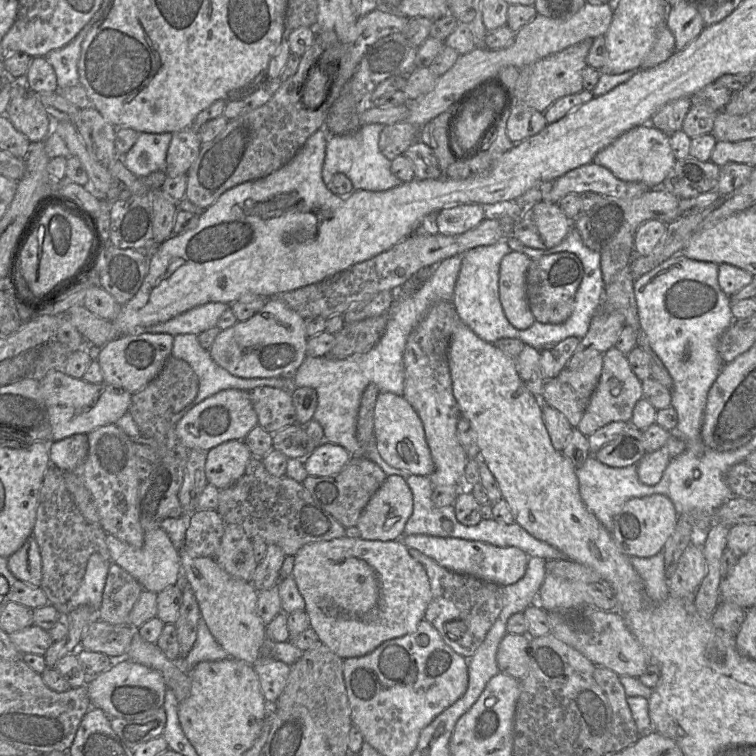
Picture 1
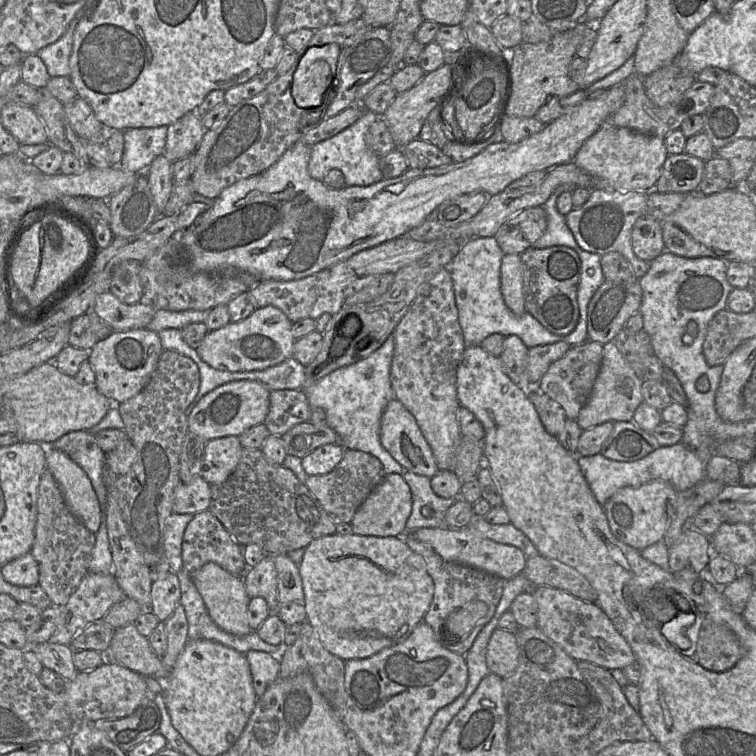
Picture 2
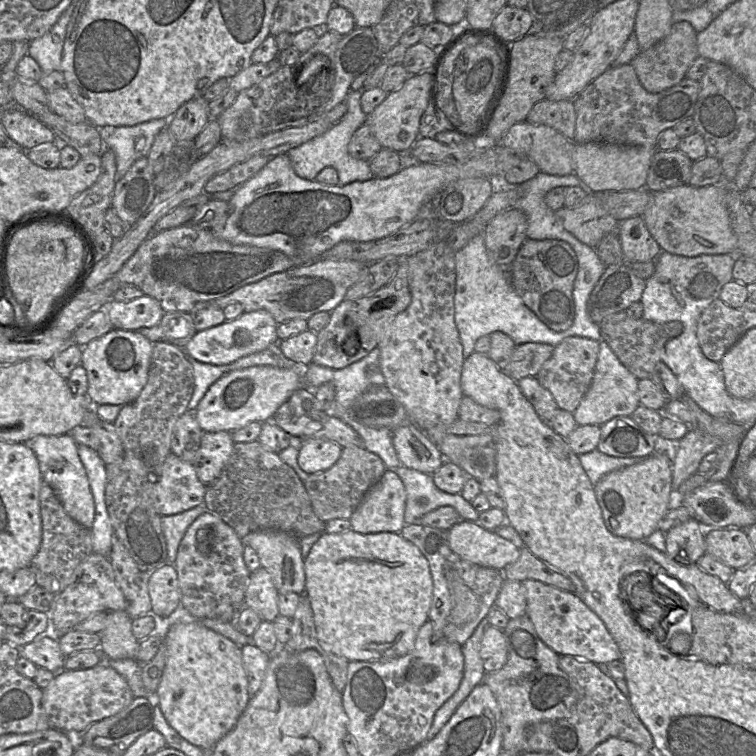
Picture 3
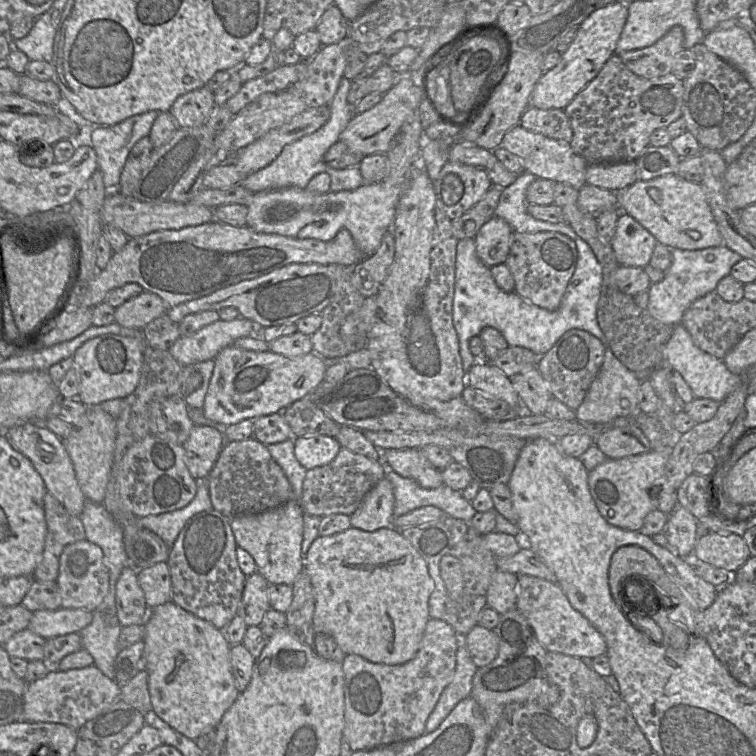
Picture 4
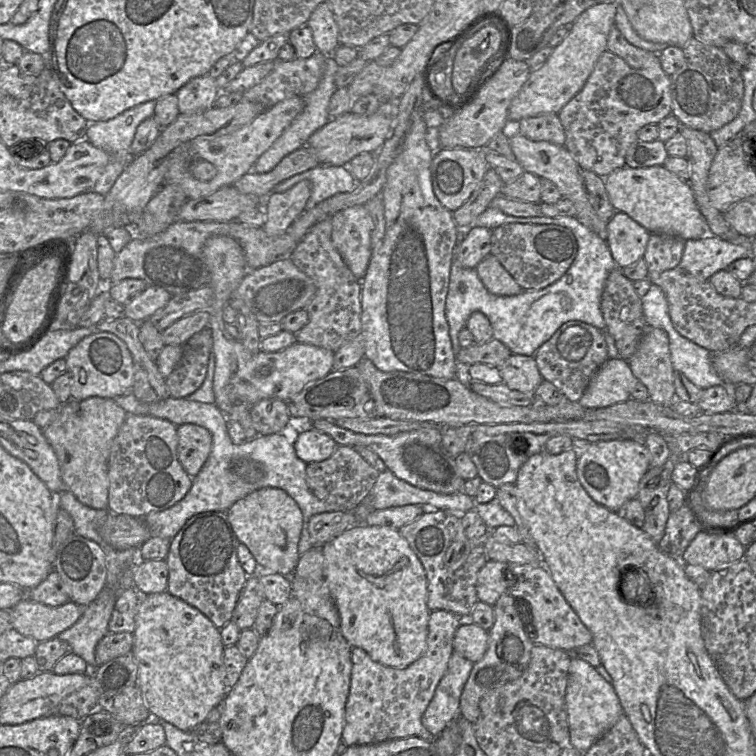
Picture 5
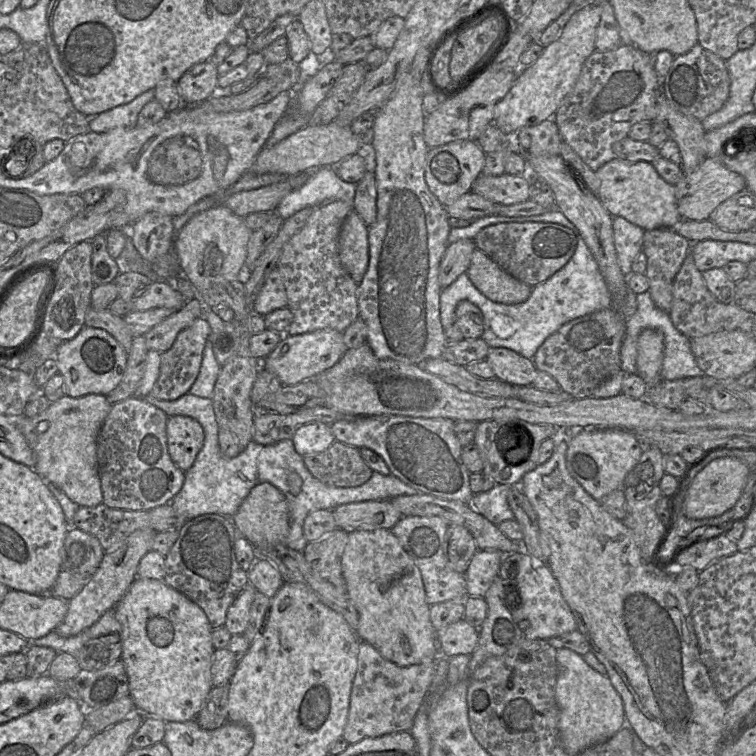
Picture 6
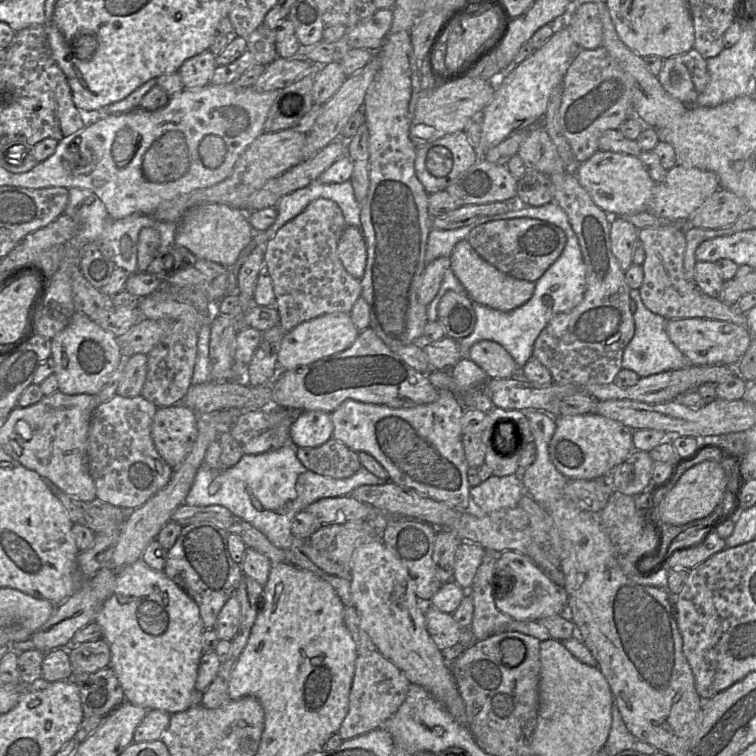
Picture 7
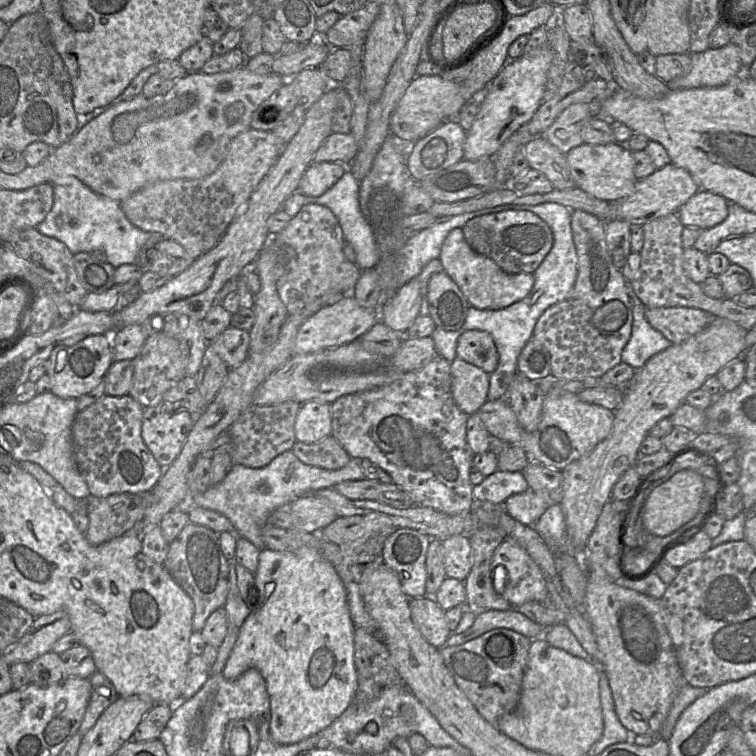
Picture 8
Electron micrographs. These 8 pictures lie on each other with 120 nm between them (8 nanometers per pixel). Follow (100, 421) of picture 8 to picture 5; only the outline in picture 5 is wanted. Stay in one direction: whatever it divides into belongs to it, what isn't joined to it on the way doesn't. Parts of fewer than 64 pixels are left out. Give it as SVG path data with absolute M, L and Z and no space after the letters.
M128 413L109 455L108 510L142 518L179 502L190 490L192 478L179 462L177 445L177 426L169 420Z

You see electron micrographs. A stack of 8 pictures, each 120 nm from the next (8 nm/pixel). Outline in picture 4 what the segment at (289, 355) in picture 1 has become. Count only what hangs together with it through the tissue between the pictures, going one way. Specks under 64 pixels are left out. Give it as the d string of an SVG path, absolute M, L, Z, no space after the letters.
M242 316L231 321L219 319L193 334L181 336L168 351L182 365L196 364L215 359L221 350L239 338L262 339L262 328Z

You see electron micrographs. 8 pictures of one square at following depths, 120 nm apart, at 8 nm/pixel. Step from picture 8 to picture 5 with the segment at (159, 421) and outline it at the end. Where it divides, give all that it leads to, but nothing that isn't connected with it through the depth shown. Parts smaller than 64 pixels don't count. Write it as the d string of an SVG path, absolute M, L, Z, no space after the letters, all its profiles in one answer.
M196 424L177 426L177 456L183 469L193 478L201 470L212 449L212 435Z

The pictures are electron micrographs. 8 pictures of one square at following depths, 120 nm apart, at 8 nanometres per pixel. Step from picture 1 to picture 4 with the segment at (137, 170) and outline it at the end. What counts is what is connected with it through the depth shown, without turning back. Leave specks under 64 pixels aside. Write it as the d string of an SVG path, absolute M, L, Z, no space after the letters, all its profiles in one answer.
M147 111L107 127L92 130L91 140L98 169L108 191L118 189L120 177L132 147L149 135L159 112Z

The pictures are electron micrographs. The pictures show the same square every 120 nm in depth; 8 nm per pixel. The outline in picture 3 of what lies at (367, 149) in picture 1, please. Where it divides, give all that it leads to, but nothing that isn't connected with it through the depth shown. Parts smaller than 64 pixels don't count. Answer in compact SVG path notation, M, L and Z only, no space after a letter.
M350 89L345 100L347 112L342 119L336 124L333 124L324 134L286 153L297 176L305 180L313 181L324 168L332 167L338 173L338 186L345 186L352 182L364 182L374 177L370 169L369 161L353 158L348 152L348 144L352 135L365 124L367 118L367 115L361 108L361 95L362 91Z

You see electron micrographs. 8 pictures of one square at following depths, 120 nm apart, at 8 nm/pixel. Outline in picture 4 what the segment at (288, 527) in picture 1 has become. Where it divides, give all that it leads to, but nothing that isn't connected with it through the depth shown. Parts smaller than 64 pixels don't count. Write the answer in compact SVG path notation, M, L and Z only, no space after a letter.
M248 438L242 441L227 441L215 466L208 475L208 484L213 509L228 518L262 513L294 499L292 487L282 468L273 459L267 446L256 438Z

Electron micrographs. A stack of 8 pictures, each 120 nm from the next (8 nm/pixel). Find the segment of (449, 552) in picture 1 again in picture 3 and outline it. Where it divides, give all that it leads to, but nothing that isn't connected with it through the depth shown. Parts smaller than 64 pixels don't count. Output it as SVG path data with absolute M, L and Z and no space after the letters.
M467 520L448 530L448 541L452 551L462 559L500 571L520 556L520 549L512 542Z

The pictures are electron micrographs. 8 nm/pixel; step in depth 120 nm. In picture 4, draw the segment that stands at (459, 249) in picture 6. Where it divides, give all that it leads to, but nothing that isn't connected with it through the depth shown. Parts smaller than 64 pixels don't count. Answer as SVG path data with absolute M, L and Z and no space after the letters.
M493 216L474 237L478 258L487 267L504 264L509 254L514 231L502 218Z

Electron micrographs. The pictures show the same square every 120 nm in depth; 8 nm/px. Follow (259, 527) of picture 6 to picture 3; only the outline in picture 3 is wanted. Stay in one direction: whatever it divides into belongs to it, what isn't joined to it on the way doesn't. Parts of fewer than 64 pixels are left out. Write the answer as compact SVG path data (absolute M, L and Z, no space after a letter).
M260 530L249 533L242 542L256 551L261 567L271 575L279 594L305 593L306 577L299 539L285 532Z

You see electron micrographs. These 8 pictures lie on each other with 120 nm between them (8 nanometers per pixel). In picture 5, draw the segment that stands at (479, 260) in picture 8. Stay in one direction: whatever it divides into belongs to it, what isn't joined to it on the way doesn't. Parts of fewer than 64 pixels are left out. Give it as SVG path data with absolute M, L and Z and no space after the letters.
M491 254L486 256L475 270L485 288L494 295L514 296L523 291L498 259Z

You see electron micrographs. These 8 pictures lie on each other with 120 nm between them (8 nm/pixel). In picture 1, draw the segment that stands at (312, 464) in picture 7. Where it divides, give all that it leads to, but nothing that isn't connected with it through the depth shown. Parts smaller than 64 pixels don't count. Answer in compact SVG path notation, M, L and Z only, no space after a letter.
M351 457L343 469L332 476L307 476L303 486L314 501L330 513L344 528L354 527L370 498L386 480L387 475L375 462L365 457Z

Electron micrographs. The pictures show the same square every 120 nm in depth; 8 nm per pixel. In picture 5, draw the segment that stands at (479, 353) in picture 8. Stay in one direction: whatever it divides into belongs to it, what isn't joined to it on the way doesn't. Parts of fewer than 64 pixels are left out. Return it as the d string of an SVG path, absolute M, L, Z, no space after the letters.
M511 354L498 368L503 382L512 390L536 394L544 380L534 357Z

